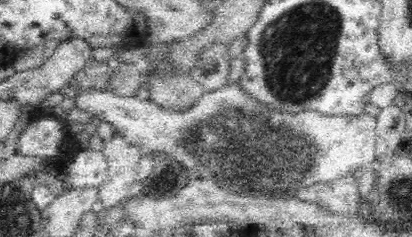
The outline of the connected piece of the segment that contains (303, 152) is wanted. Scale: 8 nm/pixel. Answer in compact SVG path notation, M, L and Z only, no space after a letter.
M241 81L226 83L222 88L213 91L205 91L205 93L195 102L193 107L188 110L171 111L170 109L163 109L162 107L155 105L150 99L138 100L134 95L132 96L118 96L112 91L102 90L78 90L74 97L74 106L78 110L85 110L93 114L95 121L106 122L109 128L118 135L122 135L132 146L146 147L153 150L154 154L161 154L167 158L167 161L179 161L186 170L196 170L200 172L200 178L212 179L216 185L220 188L228 188L232 192L238 192L244 196L253 197L271 197L274 198L286 198L292 197L298 189L304 186L310 186L316 182L335 182L336 180L352 174L355 170L363 169L366 166L374 165L377 143L377 115L373 115L369 111L364 110L360 114L324 114L321 110L278 110L276 106L270 106L269 103L262 102L260 98L257 98L253 91L246 90L245 86L241 85Z

